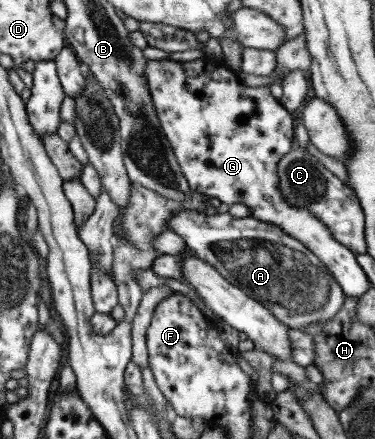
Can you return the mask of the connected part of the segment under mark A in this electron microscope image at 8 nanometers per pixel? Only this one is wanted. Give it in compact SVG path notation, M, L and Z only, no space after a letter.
M179 211L170 218L169 230L182 238L191 256L210 264L288 329L326 322L344 304L345 296L328 268L278 226L252 217L233 218L229 212L205 216L197 211Z

